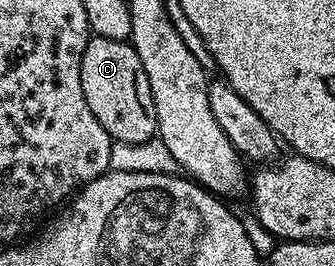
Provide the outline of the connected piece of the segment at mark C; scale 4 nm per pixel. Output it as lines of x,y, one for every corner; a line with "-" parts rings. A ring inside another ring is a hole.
92,36
81,58
81,90
85,90
85,102
93,110
93,118
105,126
112,141
120,144
136,144
156,139
159,123
153,102
153,90
149,90
149,78
137,50
130,42

